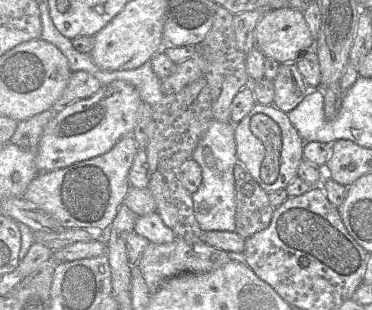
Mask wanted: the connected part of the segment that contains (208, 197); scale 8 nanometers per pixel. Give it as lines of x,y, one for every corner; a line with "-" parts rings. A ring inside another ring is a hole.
212,120
208,130
195,148
191,159
200,165
202,172
202,182
197,191
192,194
194,214
201,230
203,232
235,232
236,197
233,170
238,162
236,156
235,124

